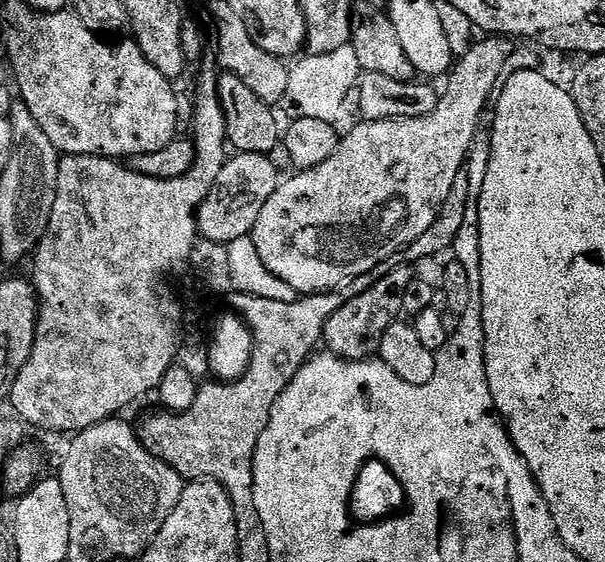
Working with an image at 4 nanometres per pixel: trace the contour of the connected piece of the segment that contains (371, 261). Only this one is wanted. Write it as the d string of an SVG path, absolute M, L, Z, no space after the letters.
M490 35L484 40L487 41L481 42L479 40L472 45L471 49L463 57L457 58L456 64L448 77L450 82L446 85L446 94L444 91L439 96L438 105L430 114L410 118L390 118L387 121L363 120L347 137L345 134L339 140L336 151L332 151L332 155L328 155L328 159L324 159L324 163L320 163L320 167L295 172L293 174L295 177L290 177L287 181L285 178L279 184L278 189L272 195L272 199L268 199L268 203L264 203L264 211L260 211L260 219L256 219L256 227L252 234L260 259L263 260L264 266L276 279L282 279L289 286L294 287L295 291L300 295L329 293L331 290L339 290L346 282L356 279L357 276L364 275L365 272L372 271L382 260L388 259L394 253L400 252L406 245L412 244L414 240L420 238L432 227L437 219L438 212L441 211L441 205L448 198L448 193L452 189L456 175L464 170L466 156L470 153L470 144L473 143L474 136L478 133L478 120L481 119L482 112L486 109L486 104L488 104L487 109L491 104L492 98L495 96L496 90L499 88L500 82L506 73L506 61L510 58L512 52L511 42L501 36Z

